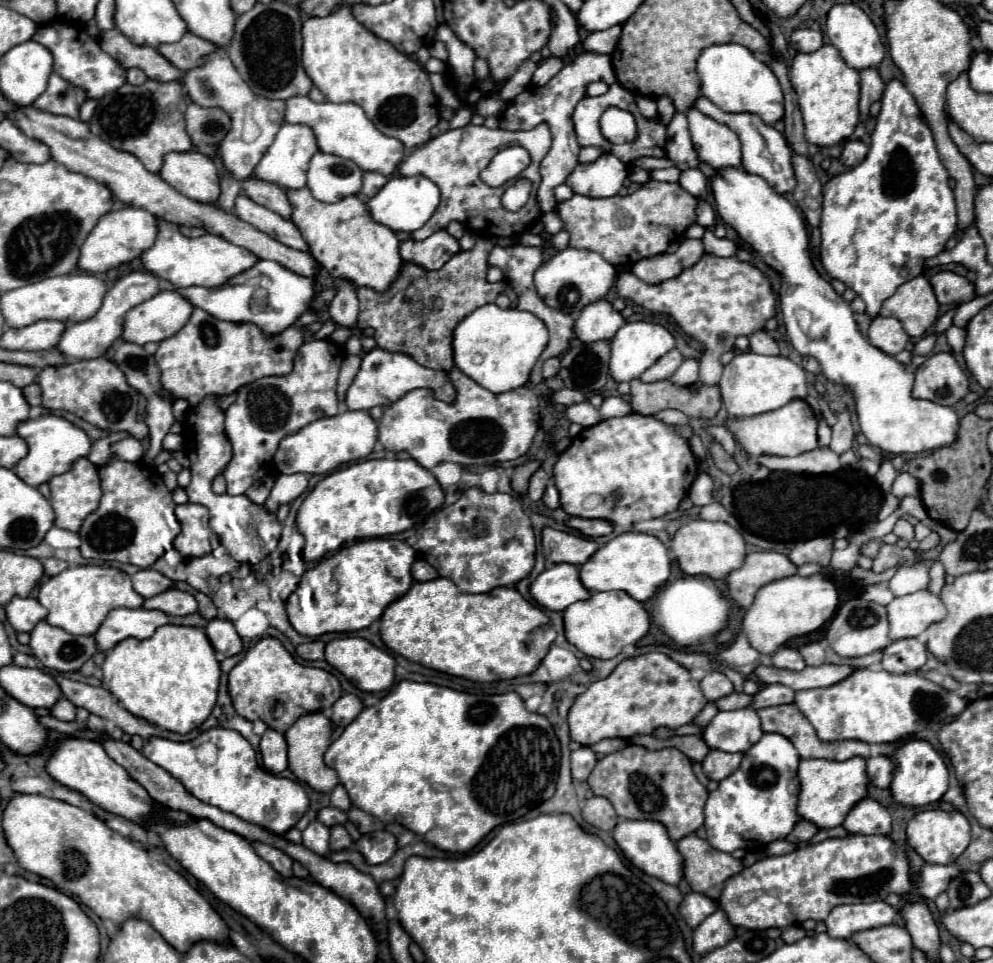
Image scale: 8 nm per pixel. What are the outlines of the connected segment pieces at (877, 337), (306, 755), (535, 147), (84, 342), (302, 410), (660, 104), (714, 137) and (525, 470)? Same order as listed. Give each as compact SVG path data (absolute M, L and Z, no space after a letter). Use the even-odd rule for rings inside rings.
M875 316L869 326L869 342L873 346L877 346L879 350L895 356L907 346L909 336L905 334L905 330L897 318Z
M313 712L313 714L301 716L285 732L285 740L287 740L287 746L289 746L289 770L301 782L305 782L307 786L311 786L313 790L319 790L319 792L331 792L339 784L337 772L323 764L323 754L331 744L331 722L323 712Z
M467 124L457 130L447 130L445 134L439 134L437 138L431 138L423 146L413 148L399 164L399 174L401 176L413 176L413 174L423 174L427 176L433 184L437 184L441 192L441 202L435 210L435 214L427 220L427 224L419 230L415 230L411 236L415 240L425 240L433 232L447 228L449 222L461 222L469 232L475 236L487 236L487 238L499 238L499 236L521 236L523 232L531 230L533 224L539 222L541 218L541 208L537 202L537 188L541 184L541 174L539 174L539 162L543 156L549 152L551 146L551 134L547 124L539 124L533 130L527 132L509 132L509 130L489 130L485 126L473 126ZM505 146L523 146L531 154L531 164L525 168L523 178L531 180L533 192L529 202L519 210L519 212L509 212L501 206L501 194L507 186L489 186L481 180L481 172L489 166L491 158Z
M131 272L131 274L123 276L123 278L119 278L115 282L115 286L105 294L103 304L101 304L101 308L97 310L97 314L93 318L69 324L65 328L65 332L61 334L61 340L57 342L57 350L69 362L73 362L73 360L93 360L93 358L103 356L109 350L109 346L121 336L123 316L131 308L135 308L137 304L141 304L141 302L149 300L151 296L155 296L157 292L159 292L159 280L151 272Z
M311 340L301 346L295 366L287 376L259 378L237 390L235 402L225 410L225 434L233 446L233 458L223 476L229 494L243 494L253 482L271 470L271 458L283 436L297 432L305 424L337 414L337 376L343 350L331 340Z
M659 96L659 98L657 98L657 108L659 108L661 118L665 118L665 124L667 124L669 118L673 118L673 114L675 114L675 108L673 108L673 102L671 102L669 96Z
M695 108L687 112L687 120L699 162L717 170L741 166L741 144L731 128L715 122Z
M533 460L533 462L527 462L527 464L521 464L513 470L513 478L511 478L511 488L517 492L517 494L525 494L527 486L529 486L529 478L541 468L541 462L539 460Z

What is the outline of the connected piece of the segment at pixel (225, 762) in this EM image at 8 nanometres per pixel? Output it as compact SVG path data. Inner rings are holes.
M211 728L189 742L149 738L143 754L157 766L169 770L169 774L173 774L177 780L181 780L195 798L201 798L203 802L209 802L211 806L217 806L225 812L231 812L245 822L253 822L265 830L273 830L275 834L285 834L287 830L291 830L309 808L309 798L303 786L299 782L263 770L256 760L253 746L235 730ZM203 742L213 742L219 750L217 762L211 766L203 766L197 762L195 748Z

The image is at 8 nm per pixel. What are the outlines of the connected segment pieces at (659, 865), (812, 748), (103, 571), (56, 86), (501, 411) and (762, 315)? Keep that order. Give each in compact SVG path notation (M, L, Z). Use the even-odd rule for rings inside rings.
M621 820L613 830L613 838L615 838L617 846L621 848L621 852L625 854L625 858L633 866L643 870L645 874L655 876L655 878L659 878L667 884L679 884L679 880L683 878L683 874L681 874L681 854L677 854L677 846L667 836L667 830L665 830L665 826L661 826L661 822Z
M787 704L787 706L769 706L769 708L761 708L757 710L759 718L761 718L761 726L763 732L777 732L785 738L789 738L793 742L793 746L797 748L801 758L821 758L821 760L849 760L849 758L869 758L869 744L867 742L857 742L857 740L843 740L843 742L821 742L813 730L813 726L809 724L809 720L797 710L795 704Z
M75 566L67 568L57 576L47 578L39 586L37 600L49 610L47 622L51 626L61 626L63 630L69 630L69 634L85 634L91 636L97 626L105 620L105 614L109 610L119 606L129 608L141 608L143 596L139 596L131 586L131 576L123 574L117 568L109 566Z
M51 74L47 90L33 102L33 108L57 116L79 118L79 108L87 100L87 92L75 84L63 80L59 74Z
M451 368L447 376L457 390L457 396L453 402L449 404L441 402L435 398L433 390L417 388L417 390L407 392L403 398L399 398L397 402L385 408L383 418L377 422L379 442L385 446L385 450L409 452L411 458L415 458L427 470L443 462L457 462L463 466L491 466L495 462L515 460L529 450L533 436L539 430L539 398L527 386L501 392L501 394L493 394L485 390L483 386L479 386L477 382L473 382L469 376L461 374L461 370L457 368Z
M705 254L695 266L683 270L677 278L649 286L631 272L617 274L617 294L623 300L633 300L645 310L669 314L683 332L705 344L705 354L699 360L699 378L691 386L697 392L701 386L715 386L721 378L723 364L719 362L723 352L733 348L737 336L749 336L753 330L765 326L775 316L775 296L769 280L751 264L739 262L737 258L717 258Z

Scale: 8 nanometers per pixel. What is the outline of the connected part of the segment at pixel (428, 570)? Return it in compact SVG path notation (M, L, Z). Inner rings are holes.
M417 558L417 560L413 562L411 574L413 574L413 578L415 578L415 580L419 580L419 582L433 580L433 578L437 578L437 576L439 576L439 574L437 574L437 570L433 570L433 566L429 566L429 562L425 562L423 558Z

